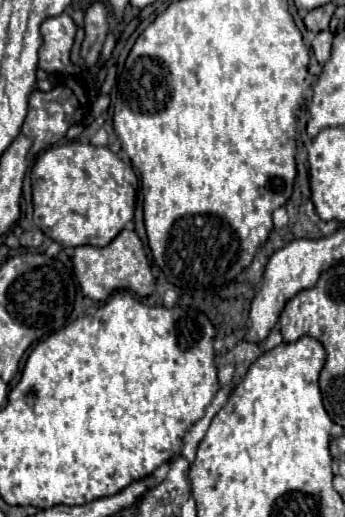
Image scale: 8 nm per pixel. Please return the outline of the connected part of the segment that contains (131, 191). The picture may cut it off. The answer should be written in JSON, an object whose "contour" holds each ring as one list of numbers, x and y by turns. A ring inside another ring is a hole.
{"contour":[[76,140,48,148,36,160,32,170,33,222,54,242,62,246,106,246,134,218,139,181,132,167,106,146,92,146]]}

